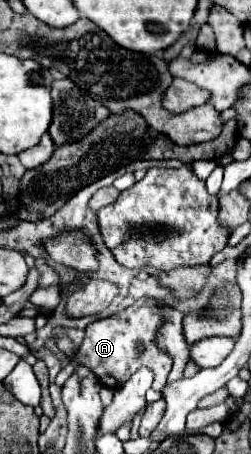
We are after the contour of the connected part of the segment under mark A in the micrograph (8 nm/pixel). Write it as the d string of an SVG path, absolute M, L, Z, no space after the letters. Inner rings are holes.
M139 298L133 306L117 312L115 316L95 320L93 324L89 324L85 328L85 338L83 338L77 358L75 358L77 364L85 364L89 370L93 370L97 374L97 378L105 386L109 386L113 390L123 386L129 380L129 376L133 376L141 366L147 366L155 372L155 390L161 390L167 382L173 360L163 348L155 346L151 340L155 340L157 330L165 322L165 314L161 312L161 308L167 304L169 302L161 302L155 298ZM137 342L145 344L145 352L141 356L135 350Z

